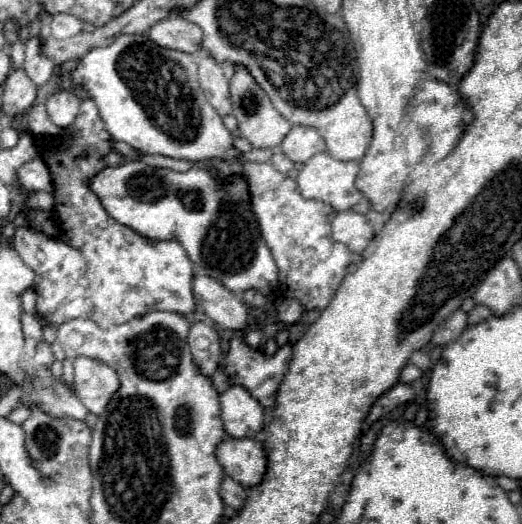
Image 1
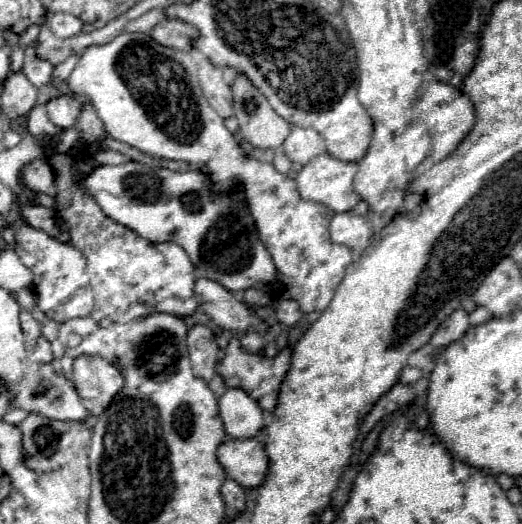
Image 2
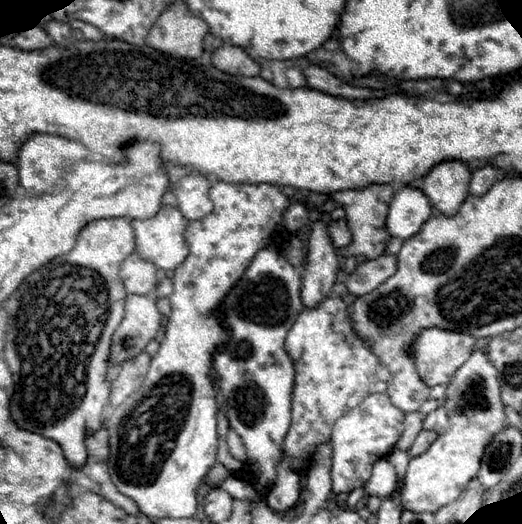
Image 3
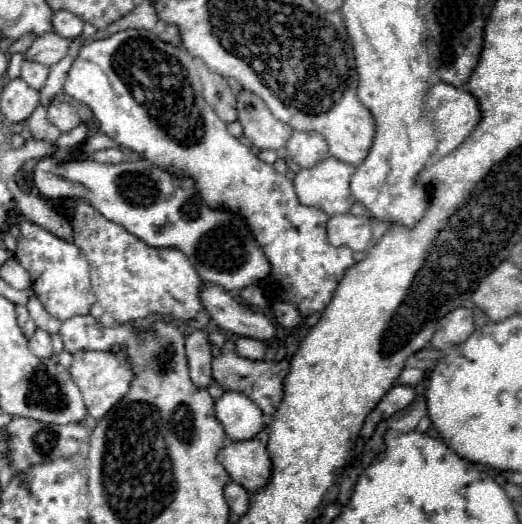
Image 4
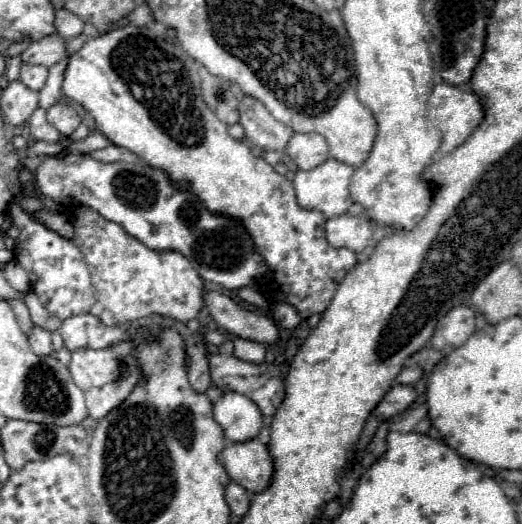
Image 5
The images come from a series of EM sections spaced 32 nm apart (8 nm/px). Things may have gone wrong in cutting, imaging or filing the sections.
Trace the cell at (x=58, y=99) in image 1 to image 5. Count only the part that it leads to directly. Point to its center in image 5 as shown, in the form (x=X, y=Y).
(x=63, y=117)

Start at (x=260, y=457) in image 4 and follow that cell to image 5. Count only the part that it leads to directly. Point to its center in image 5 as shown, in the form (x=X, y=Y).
(x=248, y=463)

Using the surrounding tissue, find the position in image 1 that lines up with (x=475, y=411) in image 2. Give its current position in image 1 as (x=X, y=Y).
(x=475, y=411)

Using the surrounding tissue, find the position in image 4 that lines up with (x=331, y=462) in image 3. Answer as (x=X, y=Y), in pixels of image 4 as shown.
(x=51, y=235)

